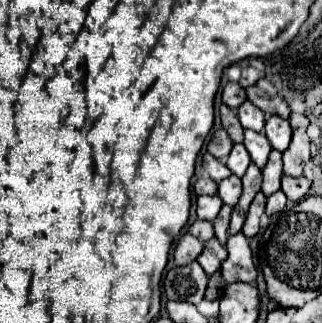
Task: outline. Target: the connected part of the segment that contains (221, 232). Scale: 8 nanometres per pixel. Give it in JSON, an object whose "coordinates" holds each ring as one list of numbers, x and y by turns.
{"coordinates":[[222,206,220,216,214,220,214,230,216,230,216,238,218,242,224,246,228,240,228,224,230,224,230,214,232,214,232,206]]}

